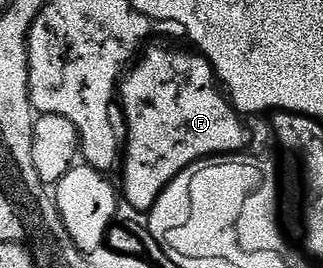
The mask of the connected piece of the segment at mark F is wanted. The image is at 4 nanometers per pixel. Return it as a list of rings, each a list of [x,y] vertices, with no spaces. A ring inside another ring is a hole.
[[[165,46],[146,50],[121,82],[125,119],[121,187],[123,197],[129,197],[138,210],[150,210],[160,192],[171,185],[171,174],[195,158],[195,154],[230,152],[239,142],[245,142],[238,120],[229,117],[231,111],[211,90],[211,70],[207,70],[206,58],[197,52],[186,58],[178,48]]]

